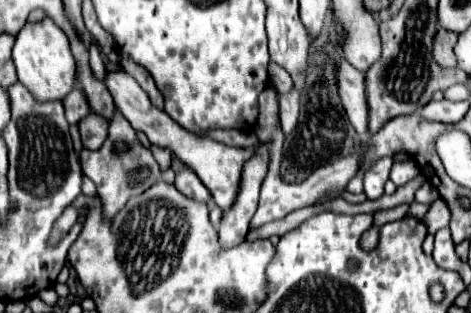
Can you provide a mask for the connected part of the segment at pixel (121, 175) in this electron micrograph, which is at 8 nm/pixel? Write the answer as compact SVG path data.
M118 110L108 124L108 138L102 144L102 148L94 150L94 152L82 150L80 152L80 164L82 164L82 172L98 188L98 196L102 198L106 218L116 216L116 212L122 210L124 202L130 196L142 194L144 190L148 190L152 184L156 184L162 178L160 166L154 160L152 152L140 144L140 140L136 138L136 130L130 126L130 122Z

